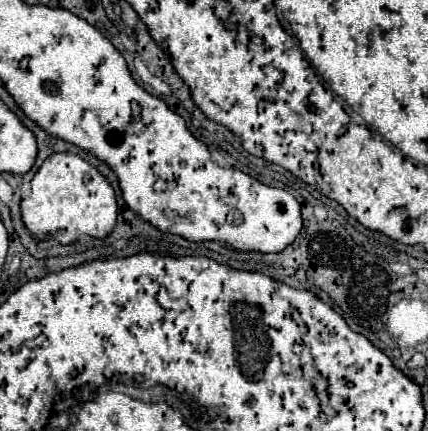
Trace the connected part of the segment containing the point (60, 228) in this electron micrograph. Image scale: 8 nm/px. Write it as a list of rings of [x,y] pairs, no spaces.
[[[53,153],[35,173],[31,195],[21,201],[21,219],[35,239],[53,235],[61,245],[77,241],[79,235],[103,239],[113,231],[117,221],[115,191],[109,181],[79,155]]]

